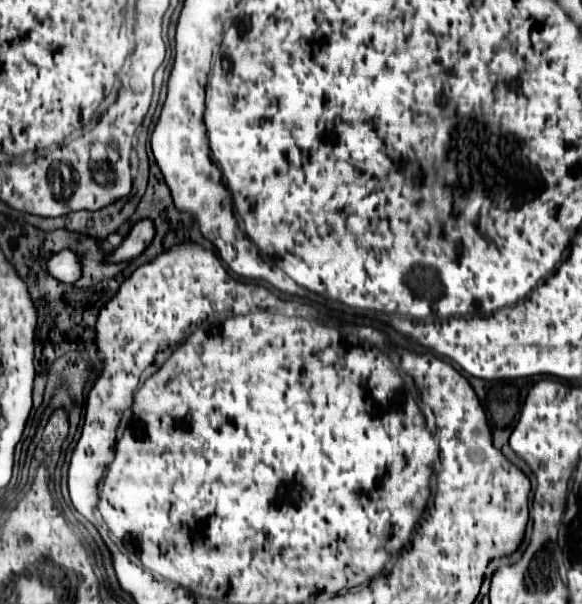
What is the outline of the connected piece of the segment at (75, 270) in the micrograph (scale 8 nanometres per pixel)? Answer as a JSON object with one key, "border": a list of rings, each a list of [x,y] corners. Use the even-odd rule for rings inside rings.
{"border":[[[59,251],[47,261],[47,273],[67,285],[73,285],[81,277],[81,265],[73,251]]]}

